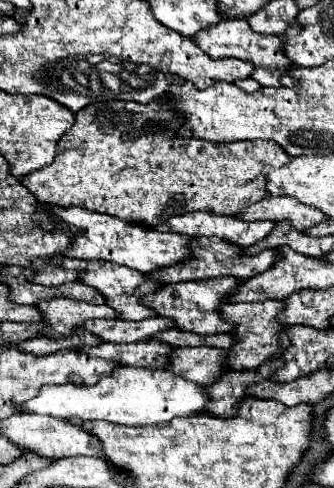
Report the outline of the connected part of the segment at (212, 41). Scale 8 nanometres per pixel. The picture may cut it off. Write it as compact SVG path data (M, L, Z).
M245 19L221 21L221 25L213 25L213 29L205 29L205 33L197 35L193 41L213 59L235 57L243 61L253 61L253 65L257 65L257 73L253 73L253 79L259 81L263 87L279 87L281 77L287 75L293 67L293 61L285 55L283 39L279 35L255 33Z

